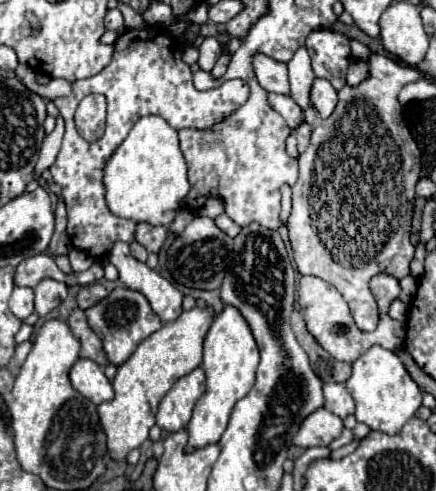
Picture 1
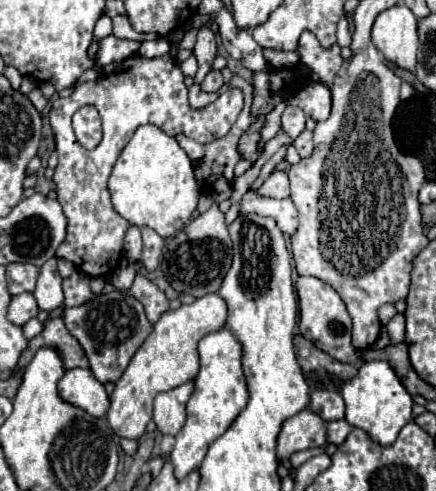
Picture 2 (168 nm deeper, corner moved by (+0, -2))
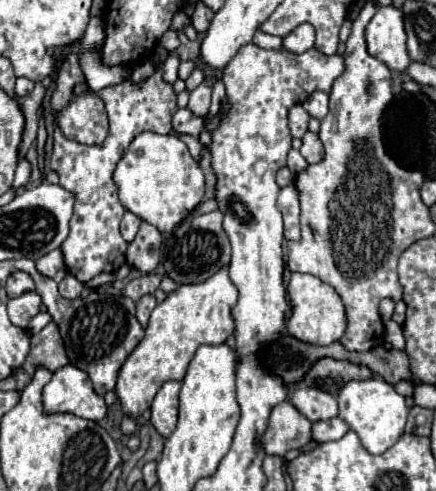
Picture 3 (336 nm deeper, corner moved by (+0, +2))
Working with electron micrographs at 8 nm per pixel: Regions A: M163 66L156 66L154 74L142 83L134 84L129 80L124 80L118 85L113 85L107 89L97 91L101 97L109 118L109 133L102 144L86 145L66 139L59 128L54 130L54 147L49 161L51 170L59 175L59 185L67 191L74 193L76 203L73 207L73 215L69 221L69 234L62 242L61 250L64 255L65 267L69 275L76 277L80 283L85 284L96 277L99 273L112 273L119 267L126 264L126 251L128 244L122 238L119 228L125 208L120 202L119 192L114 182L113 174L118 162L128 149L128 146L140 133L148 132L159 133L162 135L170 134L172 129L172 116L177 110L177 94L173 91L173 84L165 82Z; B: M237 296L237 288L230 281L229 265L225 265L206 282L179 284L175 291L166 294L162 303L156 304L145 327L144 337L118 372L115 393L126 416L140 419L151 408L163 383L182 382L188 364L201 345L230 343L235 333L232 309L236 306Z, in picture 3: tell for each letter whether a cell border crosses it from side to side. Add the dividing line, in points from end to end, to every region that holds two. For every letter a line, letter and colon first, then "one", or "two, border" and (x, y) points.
A: one
B: one

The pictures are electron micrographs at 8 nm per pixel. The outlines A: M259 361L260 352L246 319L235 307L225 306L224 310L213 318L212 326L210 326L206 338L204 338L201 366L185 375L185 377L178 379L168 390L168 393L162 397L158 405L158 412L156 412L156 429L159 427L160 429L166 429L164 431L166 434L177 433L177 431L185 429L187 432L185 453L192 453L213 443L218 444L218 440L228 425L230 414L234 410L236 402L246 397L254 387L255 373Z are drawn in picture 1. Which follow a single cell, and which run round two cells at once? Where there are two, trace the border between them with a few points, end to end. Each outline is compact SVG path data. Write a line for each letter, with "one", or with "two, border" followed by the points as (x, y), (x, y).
A: two, border (201, 366), (204, 372), (205, 389), (195, 401), (191, 417), (185, 428)

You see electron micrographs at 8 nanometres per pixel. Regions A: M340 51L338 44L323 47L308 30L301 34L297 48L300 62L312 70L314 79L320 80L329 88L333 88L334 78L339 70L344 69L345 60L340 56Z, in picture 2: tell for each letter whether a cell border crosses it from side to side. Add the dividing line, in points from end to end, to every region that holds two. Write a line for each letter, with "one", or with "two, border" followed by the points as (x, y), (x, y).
A: one

